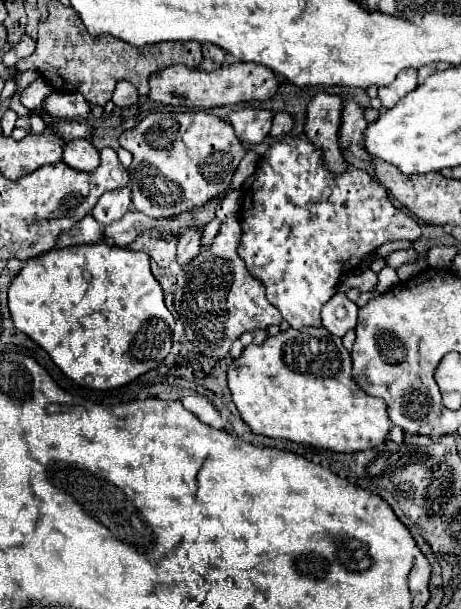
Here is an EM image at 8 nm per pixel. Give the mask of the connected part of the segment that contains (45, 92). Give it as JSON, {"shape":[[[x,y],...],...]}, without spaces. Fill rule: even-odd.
{"shape":[[[37,78],[33,84],[29,84],[29,86],[21,92],[21,104],[23,104],[25,108],[33,110],[33,108],[41,106],[41,104],[43,104],[43,98],[49,96],[51,92],[53,92],[53,88],[51,88],[45,80]]]}

